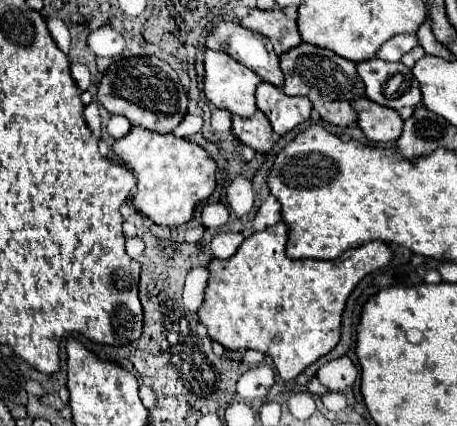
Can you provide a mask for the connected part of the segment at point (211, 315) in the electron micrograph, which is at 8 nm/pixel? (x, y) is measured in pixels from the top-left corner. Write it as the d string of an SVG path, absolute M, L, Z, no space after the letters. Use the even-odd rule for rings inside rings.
M280 221L264 231L250 235L230 259L212 259L208 265L210 279L204 291L204 305L198 309L200 323L206 325L212 341L218 341L232 351L258 349L264 355L270 355L284 381L294 379L308 365L328 355L338 345L342 335L342 313L350 293L366 275L388 265L394 257L386 243L370 241L346 251L346 259L338 257L336 261L294 261L286 255L288 237L290 227Z

